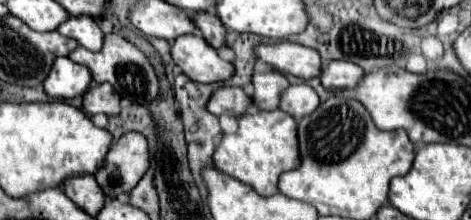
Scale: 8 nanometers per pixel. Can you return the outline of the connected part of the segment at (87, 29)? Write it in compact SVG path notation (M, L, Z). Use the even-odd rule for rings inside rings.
M80 16L80 18L70 18L68 22L64 22L58 32L62 36L68 36L68 38L74 38L80 46L88 48L90 52L98 52L102 48L102 40L104 40L104 34L102 30L98 28L98 24L88 18L88 16Z

